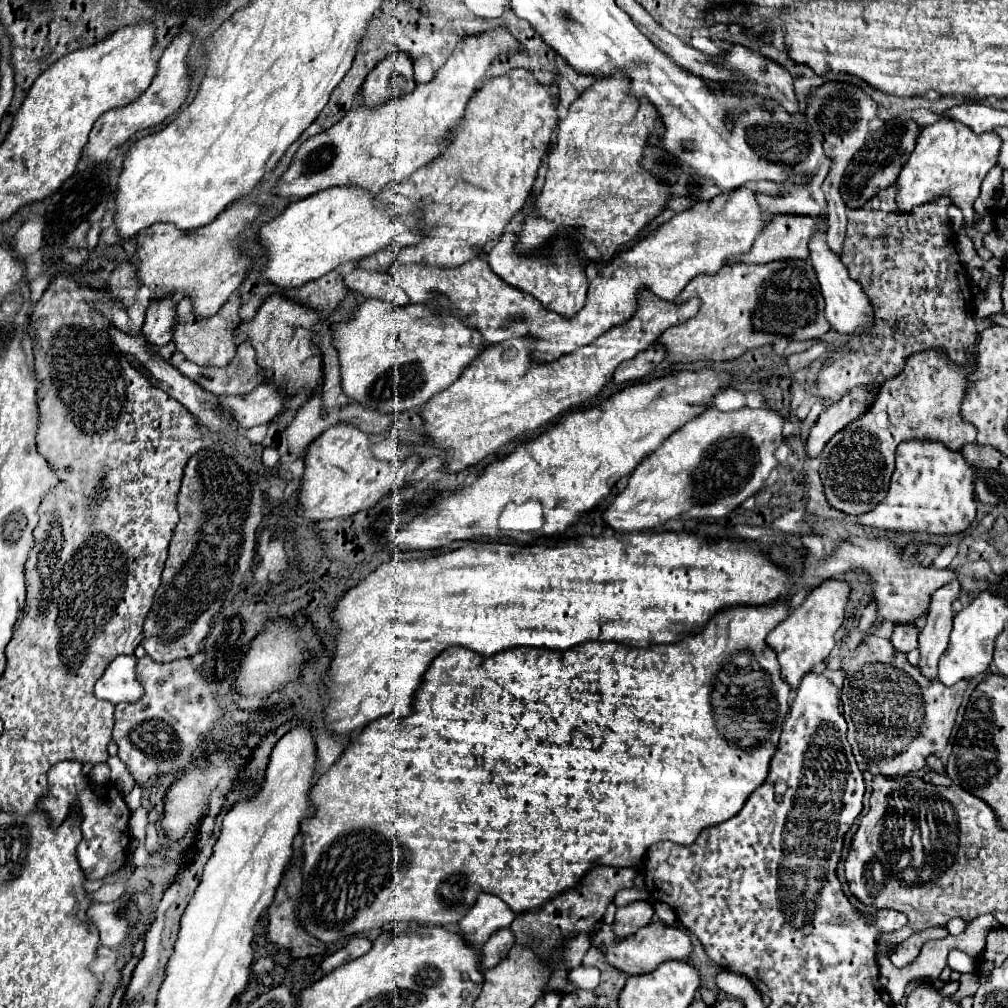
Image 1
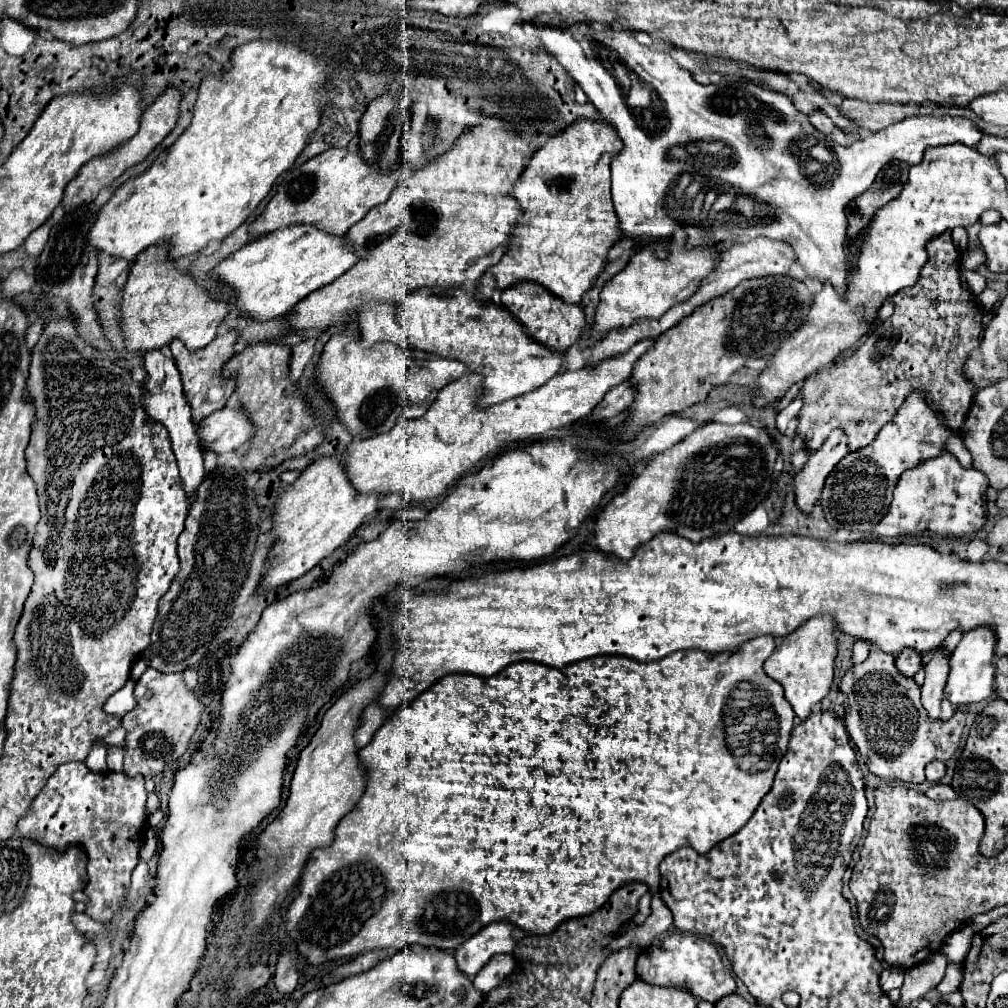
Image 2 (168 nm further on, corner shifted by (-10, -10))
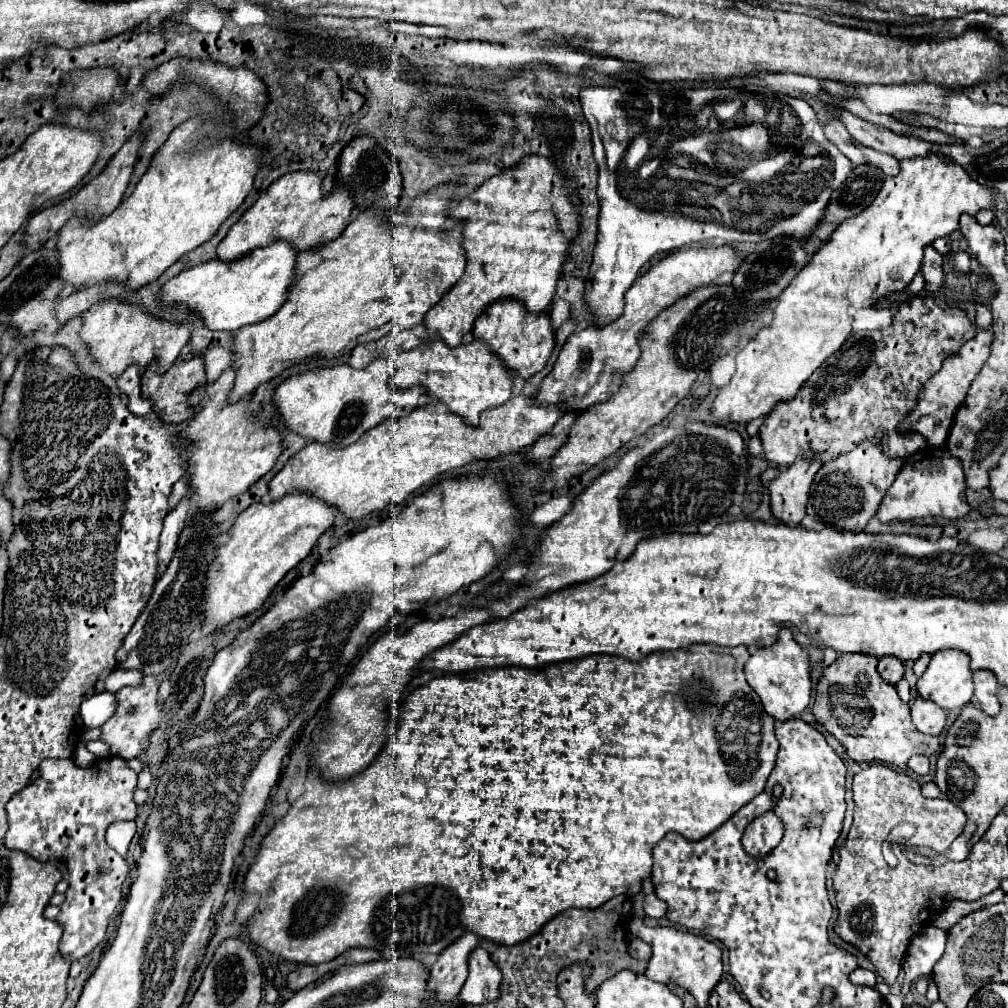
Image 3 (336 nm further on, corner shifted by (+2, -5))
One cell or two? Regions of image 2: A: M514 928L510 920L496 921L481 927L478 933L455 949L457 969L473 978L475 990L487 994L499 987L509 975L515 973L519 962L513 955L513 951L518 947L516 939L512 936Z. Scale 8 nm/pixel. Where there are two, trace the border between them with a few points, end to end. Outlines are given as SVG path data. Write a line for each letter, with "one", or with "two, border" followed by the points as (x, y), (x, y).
A: two, border (512, 953), (502, 952), (495, 954), (473, 978)

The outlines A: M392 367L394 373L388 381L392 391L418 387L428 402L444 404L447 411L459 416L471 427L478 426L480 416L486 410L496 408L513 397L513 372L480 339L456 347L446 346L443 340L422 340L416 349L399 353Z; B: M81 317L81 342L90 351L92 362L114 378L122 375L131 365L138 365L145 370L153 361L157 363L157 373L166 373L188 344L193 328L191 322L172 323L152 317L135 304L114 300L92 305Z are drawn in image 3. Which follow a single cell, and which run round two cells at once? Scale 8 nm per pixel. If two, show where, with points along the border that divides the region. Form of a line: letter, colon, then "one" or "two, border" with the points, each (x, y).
A: one
B: one

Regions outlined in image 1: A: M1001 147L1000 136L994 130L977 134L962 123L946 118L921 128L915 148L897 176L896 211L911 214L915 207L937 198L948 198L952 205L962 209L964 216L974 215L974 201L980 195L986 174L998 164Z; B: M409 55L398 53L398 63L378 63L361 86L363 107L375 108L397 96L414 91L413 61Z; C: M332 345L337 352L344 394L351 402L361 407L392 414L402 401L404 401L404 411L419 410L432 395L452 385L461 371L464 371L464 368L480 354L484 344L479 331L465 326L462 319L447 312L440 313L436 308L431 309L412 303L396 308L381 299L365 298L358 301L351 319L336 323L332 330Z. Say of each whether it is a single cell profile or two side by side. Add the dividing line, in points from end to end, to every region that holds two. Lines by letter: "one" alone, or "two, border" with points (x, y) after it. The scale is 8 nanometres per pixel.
A: one
B: one
C: one

